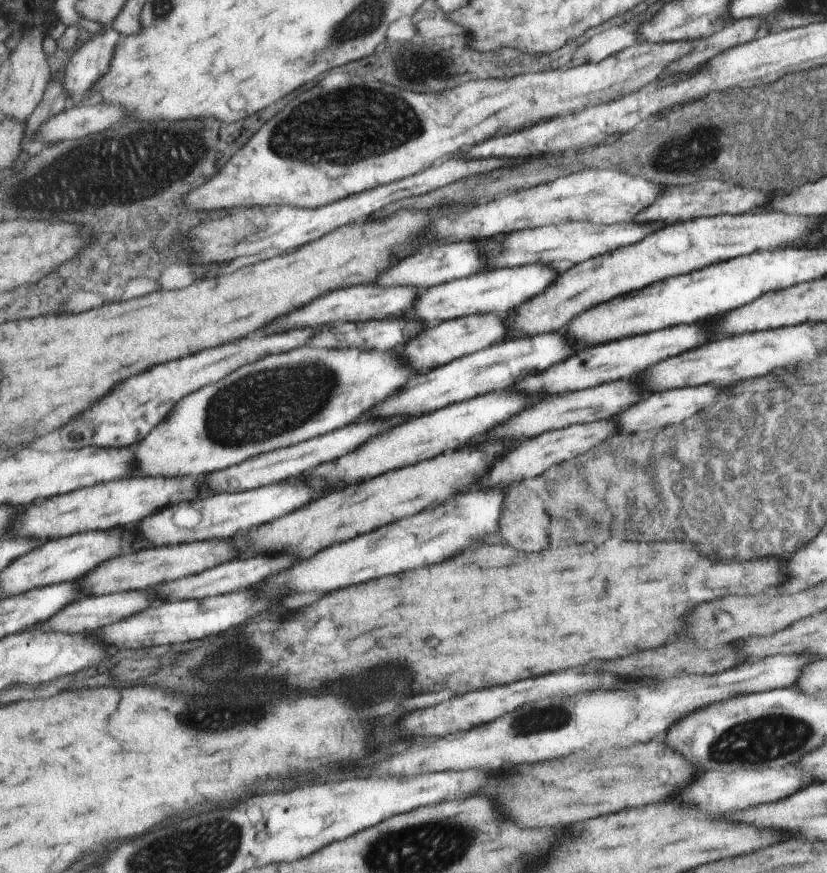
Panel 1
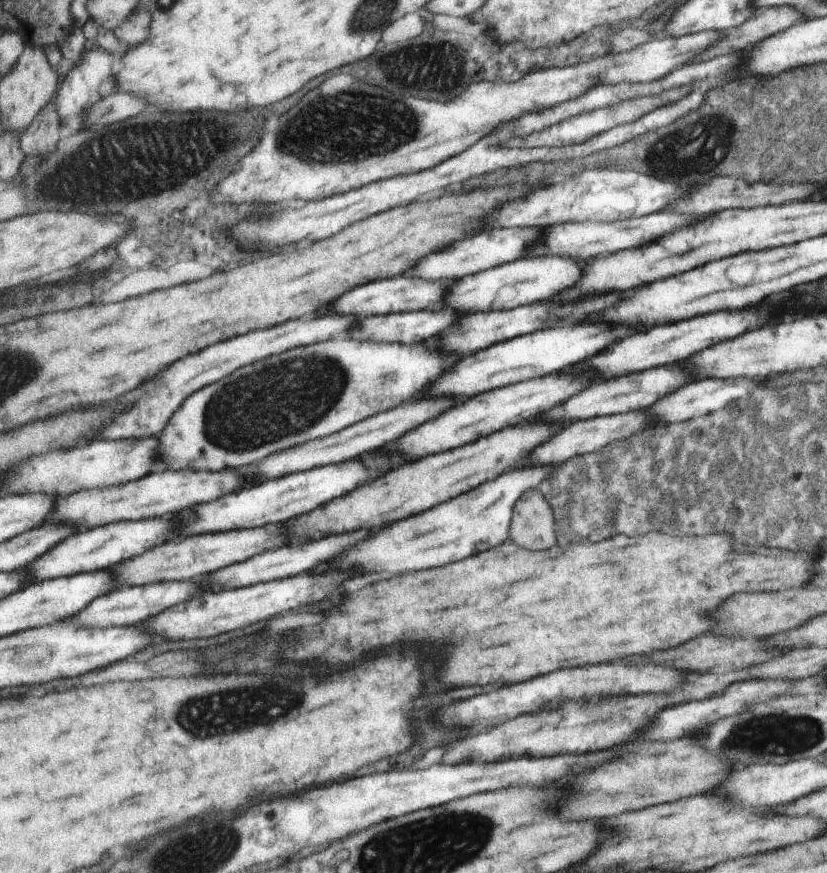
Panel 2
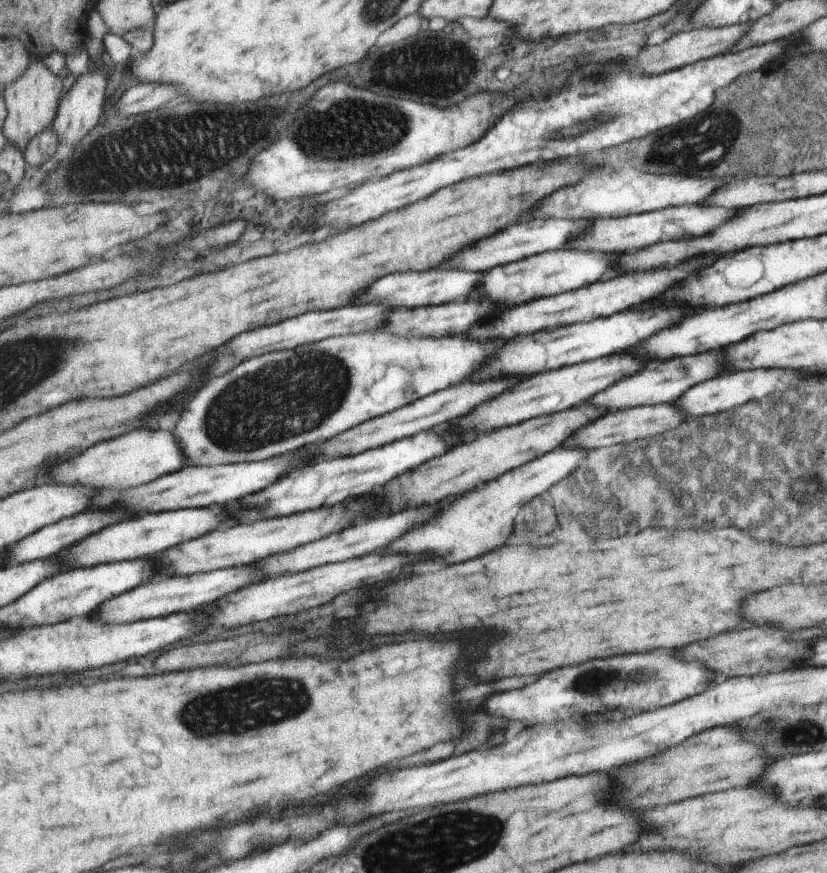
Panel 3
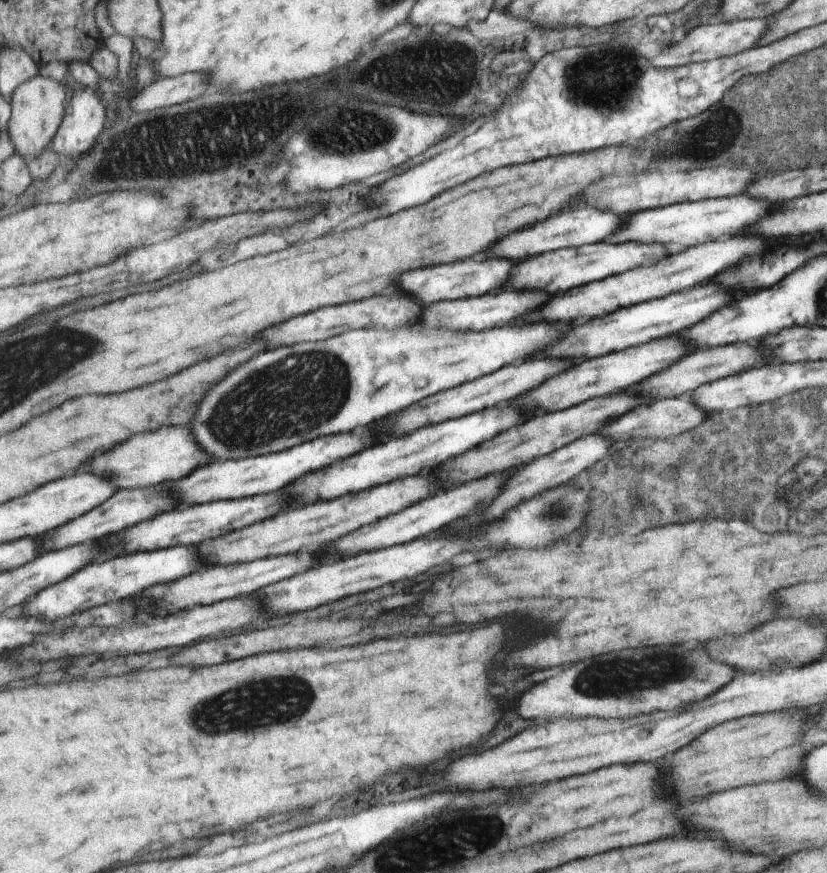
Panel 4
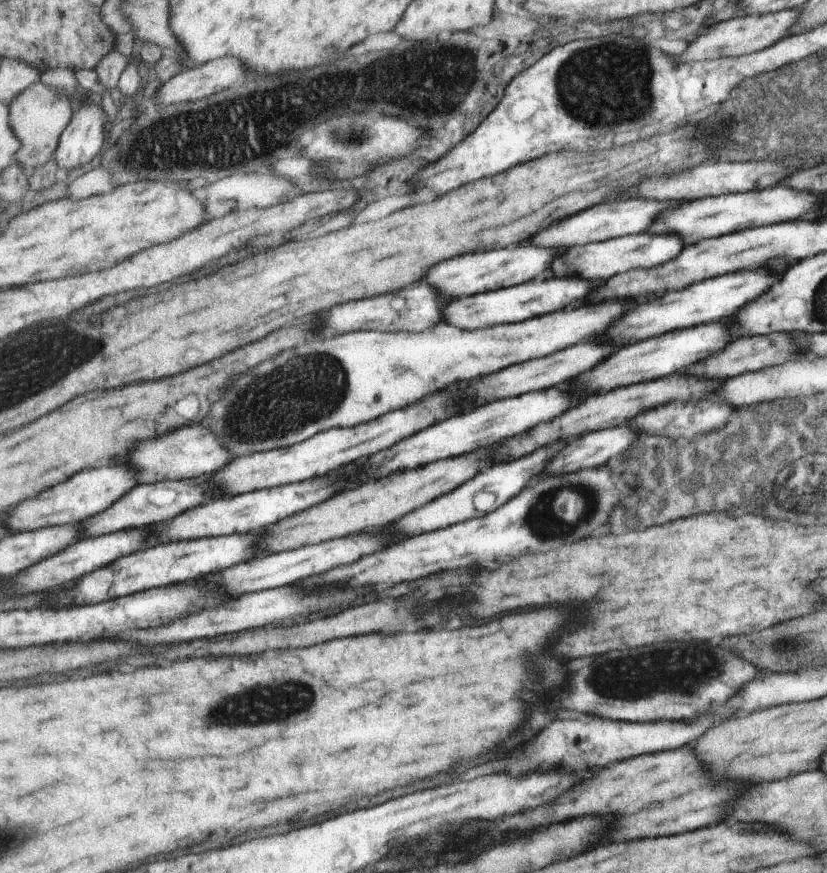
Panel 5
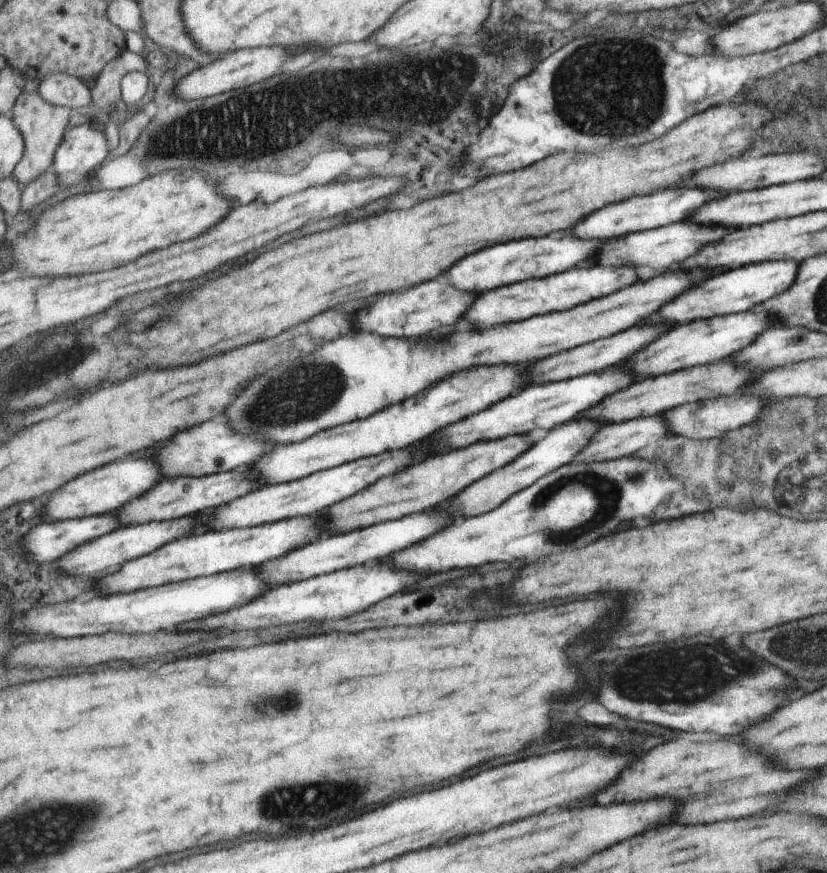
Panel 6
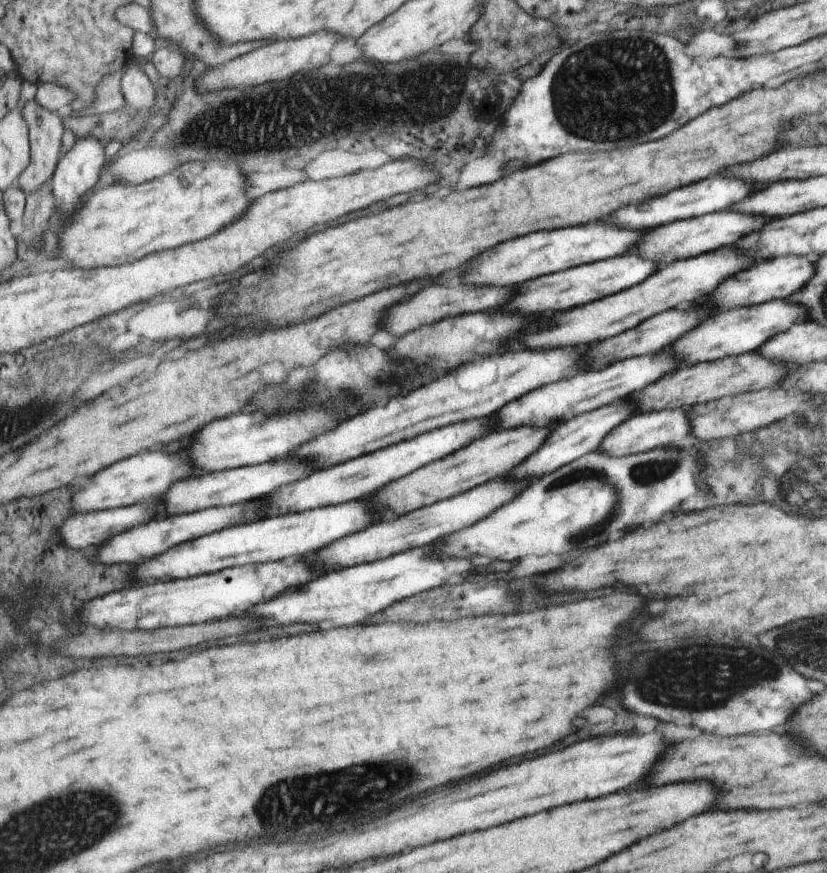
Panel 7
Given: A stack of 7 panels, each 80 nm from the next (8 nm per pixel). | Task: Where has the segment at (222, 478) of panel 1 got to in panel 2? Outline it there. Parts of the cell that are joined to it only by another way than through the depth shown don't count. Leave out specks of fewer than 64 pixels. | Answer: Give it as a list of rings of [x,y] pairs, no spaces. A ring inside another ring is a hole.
[[[449,398],[447,400],[437,400],[437,402],[435,400],[411,401],[403,404],[401,408],[389,410],[385,414],[376,414],[329,436],[310,440],[305,444],[275,453],[259,462],[252,462],[250,465],[242,467],[242,472],[248,477],[249,481],[253,480],[260,483],[261,481],[280,479],[293,473],[302,473],[317,467],[337,465],[345,461],[359,459],[366,454],[383,450],[389,444],[394,444],[401,435],[428,420],[436,419],[451,406],[455,406],[455,402],[449,400]]]

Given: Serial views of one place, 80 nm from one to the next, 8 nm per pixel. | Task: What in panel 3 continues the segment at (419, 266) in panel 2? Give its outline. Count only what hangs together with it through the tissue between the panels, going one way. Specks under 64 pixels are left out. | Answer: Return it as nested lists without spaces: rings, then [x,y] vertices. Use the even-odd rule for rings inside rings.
[[[567,219],[567,220],[523,220],[517,222],[515,226],[507,226],[507,230],[499,230],[499,234],[495,234],[495,238],[483,238],[483,242],[479,242],[479,246],[467,246],[467,250],[463,250],[463,254],[455,254],[455,258],[451,258],[447,264],[453,270],[475,270],[475,273],[483,273],[495,268],[495,266],[503,266],[509,264],[513,260],[521,260],[539,252],[545,252],[555,249],[561,249],[561,246],[569,241],[574,241],[579,232],[590,228],[587,226],[588,219]]]

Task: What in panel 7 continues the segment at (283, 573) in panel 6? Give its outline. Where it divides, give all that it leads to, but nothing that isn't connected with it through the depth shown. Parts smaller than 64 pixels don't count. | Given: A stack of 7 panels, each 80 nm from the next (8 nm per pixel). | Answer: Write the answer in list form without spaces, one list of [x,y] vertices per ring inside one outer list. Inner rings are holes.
[[[493,480],[489,484],[483,484],[479,488],[473,488],[471,492],[465,492],[457,498],[451,500],[443,500],[439,504],[415,510],[403,518],[397,520],[387,520],[387,522],[377,522],[375,526],[369,526],[367,530],[361,530],[359,534],[349,534],[347,538],[341,538],[339,542],[333,542],[331,546],[325,546],[323,550],[315,552],[309,556],[308,562],[317,570],[317,574],[323,572],[331,572],[331,570],[341,570],[341,568],[349,568],[355,564],[363,564],[363,562],[371,562],[371,560],[379,560],[379,558],[389,558],[393,554],[411,550],[413,546],[427,546],[433,544],[433,540],[439,540],[447,534],[453,534],[457,530],[463,530],[475,522],[479,522],[481,518],[489,516],[491,512],[495,512],[501,504],[505,504],[505,500],[511,496],[511,492],[519,492],[525,486],[525,482],[517,484],[517,486],[503,486],[499,484],[499,480]]]

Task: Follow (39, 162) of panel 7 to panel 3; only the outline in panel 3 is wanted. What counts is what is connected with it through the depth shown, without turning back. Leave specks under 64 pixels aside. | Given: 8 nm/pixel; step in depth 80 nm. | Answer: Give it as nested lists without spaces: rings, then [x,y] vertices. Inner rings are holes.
[[[31,55],[31,64],[27,72],[21,76],[21,80],[15,80],[11,86],[3,91],[9,116],[4,126],[4,134],[9,143],[19,148],[20,151],[27,150],[29,142],[41,134],[43,130],[54,126],[59,114],[59,102],[63,98],[63,80],[53,74],[42,59]]]

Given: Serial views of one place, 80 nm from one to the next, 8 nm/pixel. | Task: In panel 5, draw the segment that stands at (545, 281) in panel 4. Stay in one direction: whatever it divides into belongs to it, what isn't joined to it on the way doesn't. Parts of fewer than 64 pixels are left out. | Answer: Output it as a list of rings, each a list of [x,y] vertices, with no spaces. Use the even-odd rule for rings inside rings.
[[[632,234],[599,241],[595,244],[586,244],[585,246],[572,246],[567,248],[567,258],[563,258],[563,262],[555,262],[555,266],[551,266],[551,278],[561,278],[567,274],[579,274],[579,278],[609,278],[613,274],[619,272],[627,272],[627,270],[648,269],[661,265],[667,260],[677,256],[687,243],[683,243],[675,235],[656,234]]]

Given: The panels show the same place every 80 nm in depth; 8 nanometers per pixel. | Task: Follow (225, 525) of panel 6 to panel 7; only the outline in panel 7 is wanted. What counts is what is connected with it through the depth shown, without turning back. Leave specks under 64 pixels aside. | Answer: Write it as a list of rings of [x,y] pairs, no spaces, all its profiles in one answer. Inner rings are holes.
[[[481,418],[481,420],[469,420],[469,422],[461,422],[455,426],[447,426],[429,434],[423,434],[415,440],[379,450],[375,454],[369,456],[361,456],[357,460],[339,464],[339,466],[325,467],[318,471],[313,471],[305,478],[297,479],[291,484],[280,486],[273,489],[270,493],[261,497],[264,506],[268,507],[268,516],[278,517],[289,512],[305,512],[305,510],[315,510],[321,506],[335,506],[335,504],[345,504],[349,500],[359,500],[365,498],[367,494],[377,492],[379,488],[383,488],[387,482],[393,482],[405,474],[411,474],[413,470],[425,466],[427,462],[445,458],[453,452],[457,452],[459,448],[471,444],[477,438],[483,438],[489,432],[489,420]]]

